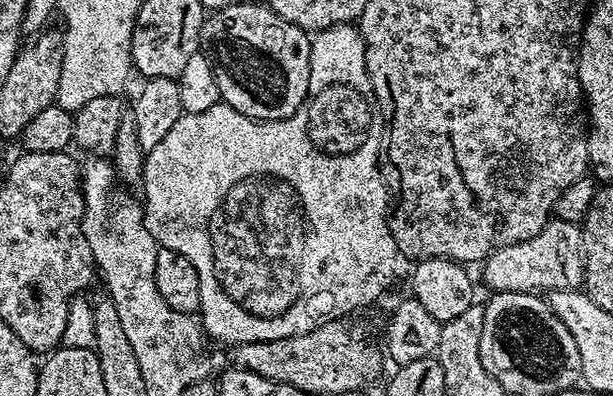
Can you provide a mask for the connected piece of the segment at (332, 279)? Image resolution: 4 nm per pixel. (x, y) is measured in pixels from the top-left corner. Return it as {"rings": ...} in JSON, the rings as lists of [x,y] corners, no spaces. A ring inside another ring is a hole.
{"rings":[[[340,24],[316,33],[311,40],[311,78],[307,98],[291,114],[282,120],[252,120],[239,114],[224,102],[203,110],[203,114],[184,113],[167,138],[159,142],[145,157],[143,177],[143,207],[145,225],[162,248],[170,248],[195,266],[199,274],[199,323],[206,335],[222,340],[226,346],[234,344],[254,344],[271,342],[277,338],[291,338],[322,328],[327,322],[348,317],[348,312],[357,312],[368,304],[373,304],[385,292],[385,287],[393,280],[399,253],[397,243],[389,229],[388,215],[391,211],[391,192],[385,189],[381,168],[377,159],[383,156],[383,128],[374,108],[373,87],[365,65],[365,43],[360,31],[353,24]]]}

